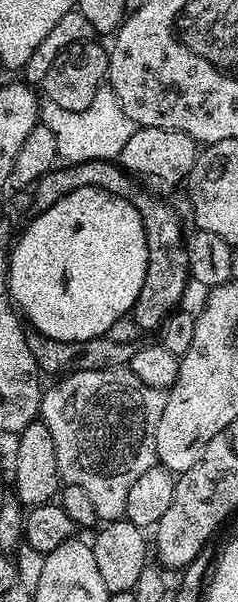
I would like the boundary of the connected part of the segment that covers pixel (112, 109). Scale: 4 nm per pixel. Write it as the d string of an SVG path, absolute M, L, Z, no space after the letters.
M109 85L99 88L97 97L93 97L86 109L61 109L61 105L53 105L53 101L44 98L39 105L39 123L53 132L59 159L68 164L98 159L118 160L121 149L125 149L136 129L135 123L125 117L125 109L121 109L117 93L113 93Z

